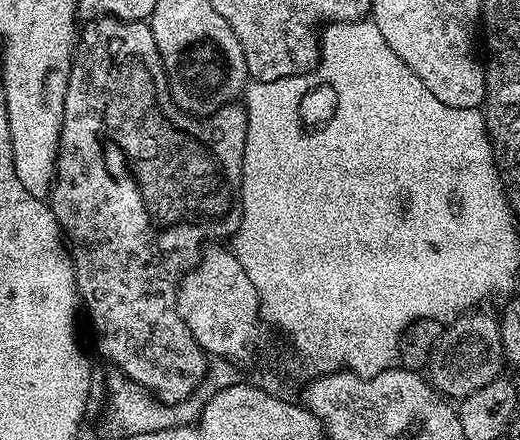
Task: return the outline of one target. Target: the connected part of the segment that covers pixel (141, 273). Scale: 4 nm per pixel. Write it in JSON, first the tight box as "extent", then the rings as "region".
{"extent":[48,16,248,406],"region":[[[100,16],[97,20],[91,20],[85,25],[86,29],[81,29],[80,39],[76,44],[76,51],[72,57],[70,65],[70,77],[68,78],[68,94],[64,98],[64,122],[62,123],[62,142],[58,145],[58,162],[56,165],[56,175],[48,197],[48,203],[52,214],[57,218],[58,225],[62,227],[62,234],[65,243],[68,245],[68,251],[71,260],[74,261],[74,281],[78,283],[78,294],[80,297],[81,307],[86,308],[86,316],[90,319],[90,328],[94,331],[94,340],[98,343],[98,352],[106,360],[111,360],[115,364],[117,371],[128,377],[132,382],[136,382],[141,388],[146,389],[151,397],[157,398],[161,403],[167,406],[173,406],[189,401],[190,395],[205,382],[206,376],[208,380],[208,357],[203,352],[202,347],[196,342],[196,338],[192,338],[192,334],[188,330],[188,326],[184,326],[184,322],[178,316],[176,311],[176,302],[178,301],[178,290],[180,287],[180,279],[198,263],[202,249],[209,242],[220,242],[222,238],[229,239],[238,231],[242,223],[242,163],[244,162],[244,146],[246,145],[246,135],[248,134],[248,118],[246,117],[246,109],[241,103],[235,102],[224,106],[218,112],[213,112],[205,118],[195,118],[193,115],[187,114],[178,107],[173,96],[170,95],[170,81],[166,70],[166,64],[162,60],[160,50],[156,46],[156,38],[152,38],[152,30],[149,23],[140,20],[117,20],[114,16]]]}

